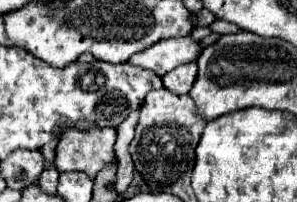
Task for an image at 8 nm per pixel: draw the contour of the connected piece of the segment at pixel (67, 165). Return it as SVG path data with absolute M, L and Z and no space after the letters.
M67 128L61 130L59 144L55 148L55 166L59 172L77 170L87 172L91 178L115 160L115 138L113 128Z

